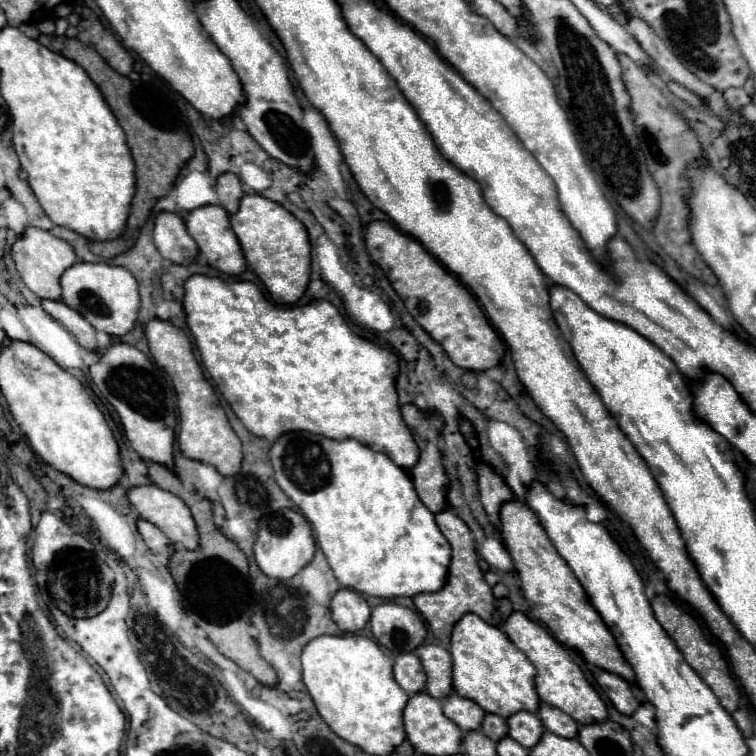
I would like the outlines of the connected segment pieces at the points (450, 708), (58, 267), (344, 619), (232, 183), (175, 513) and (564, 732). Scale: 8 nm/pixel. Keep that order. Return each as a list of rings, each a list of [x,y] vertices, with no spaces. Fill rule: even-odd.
[[[451,693],[449,697],[445,697],[441,701],[441,705],[443,705],[443,713],[453,723],[457,723],[465,733],[479,731],[479,723],[483,723],[485,711],[477,703],[473,703],[471,699],[465,699],[457,693]]]
[[[29,227],[25,231],[25,235],[13,245],[13,259],[15,259],[17,271],[23,279],[23,283],[39,299],[61,299],[59,279],[61,279],[61,275],[67,267],[71,267],[79,261],[69,243],[65,243],[63,239],[57,239],[49,231],[43,231],[43,229],[37,229],[37,227]]]
[[[341,589],[331,599],[331,615],[341,631],[355,633],[367,625],[371,617],[371,607],[359,593],[351,589]]]
[[[223,173],[217,179],[217,195],[219,195],[219,205],[227,209],[229,215],[233,215],[239,209],[239,201],[243,197],[241,179],[235,173]]]
[[[157,485],[135,487],[129,491],[129,501],[139,515],[157,525],[175,545],[185,549],[199,547],[199,531],[189,507],[173,493],[159,489]]]
[[[541,703],[537,715],[541,717],[543,725],[547,727],[547,731],[559,735],[559,737],[565,737],[565,739],[575,739],[577,733],[579,733],[579,723],[573,721],[567,713],[563,713],[561,709],[557,707],[551,707],[547,703]]]

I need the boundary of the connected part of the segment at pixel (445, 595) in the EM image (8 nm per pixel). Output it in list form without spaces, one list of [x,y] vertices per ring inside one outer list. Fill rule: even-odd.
[[[441,511],[435,515],[437,517],[437,525],[441,529],[441,533],[445,535],[445,539],[451,543],[453,547],[453,557],[451,557],[451,565],[449,565],[449,579],[447,585],[437,591],[437,593],[421,593],[415,595],[415,607],[419,609],[419,613],[423,615],[423,619],[429,623],[433,635],[445,645],[449,647],[449,639],[451,639],[451,631],[455,627],[455,623],[467,615],[467,613],[475,613],[479,615],[485,623],[489,625],[503,625],[507,621],[507,617],[513,613],[513,607],[509,603],[509,599],[497,599],[493,597],[491,587],[487,585],[487,581],[483,579],[483,573],[477,565],[477,551],[475,551],[475,541],[471,537],[469,527],[451,511]]]

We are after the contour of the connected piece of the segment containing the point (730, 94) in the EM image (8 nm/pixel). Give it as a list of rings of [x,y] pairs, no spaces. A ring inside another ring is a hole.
[[[727,89],[727,91],[723,91],[723,97],[725,97],[727,105],[731,105],[733,109],[741,109],[743,105],[751,103],[751,97],[743,89]]]

